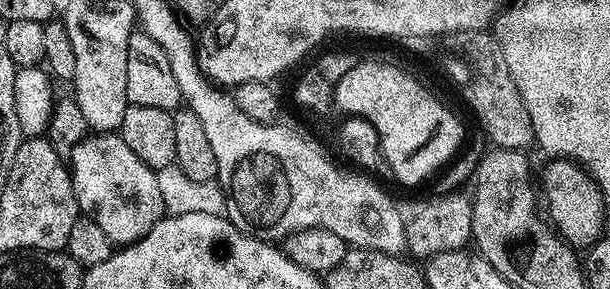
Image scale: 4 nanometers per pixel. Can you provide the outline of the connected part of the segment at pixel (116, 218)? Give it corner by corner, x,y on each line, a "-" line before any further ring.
90,134
85,137
79,146
67,157
67,167
73,177
73,189
77,199
77,207
80,215
91,218
95,226
103,229
103,234
114,246
134,244
139,238
143,238
166,215
163,206
163,194
159,194
159,182
154,169
148,168
135,153
131,146
123,142
120,134

